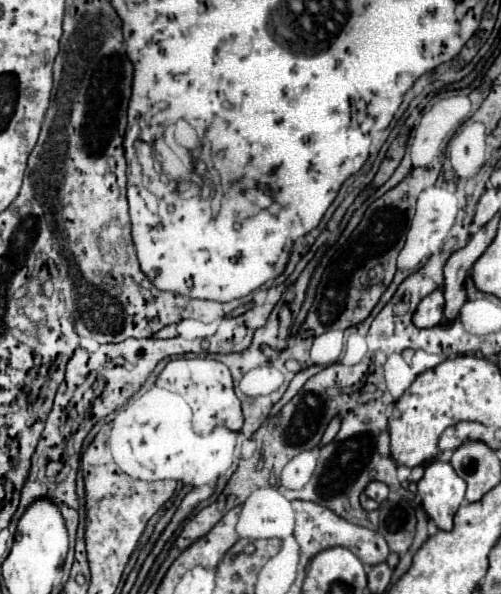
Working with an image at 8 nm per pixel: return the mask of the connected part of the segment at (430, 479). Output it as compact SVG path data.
M434 461L426 467L424 477L418 481L422 507L438 529L450 531L454 513L464 501L466 483L454 473L450 463Z

